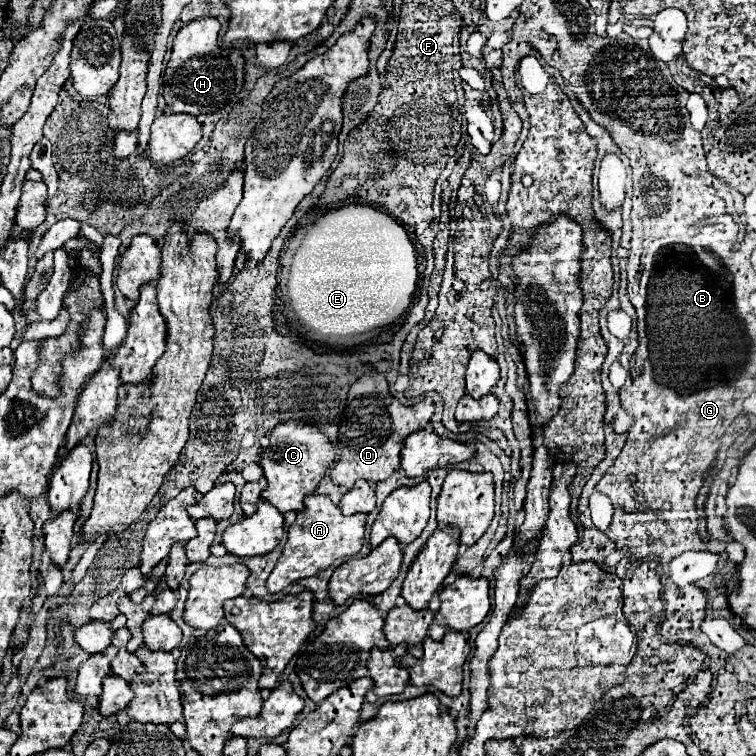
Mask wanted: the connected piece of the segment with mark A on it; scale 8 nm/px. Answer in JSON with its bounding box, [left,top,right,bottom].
[267,495,365,593]

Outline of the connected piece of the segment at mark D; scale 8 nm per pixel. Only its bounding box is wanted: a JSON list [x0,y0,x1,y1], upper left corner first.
[331,373,433,489]

